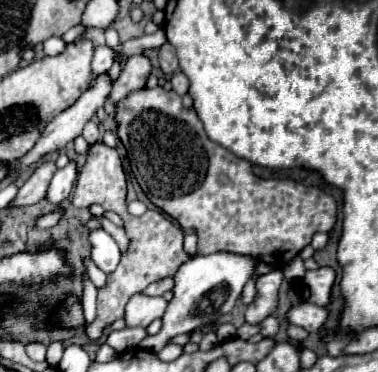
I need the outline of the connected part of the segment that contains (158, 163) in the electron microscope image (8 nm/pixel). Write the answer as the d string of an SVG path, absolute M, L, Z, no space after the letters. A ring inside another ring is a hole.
M156 86L128 94L116 106L116 124L140 188L184 230L196 230L200 256L232 252L258 256L256 260L282 268L310 244L316 232L330 232L336 224L336 200L330 194L294 180L254 176L248 160L236 158L206 136L194 108L184 108L174 90ZM222 172L230 176L226 186L218 182Z

